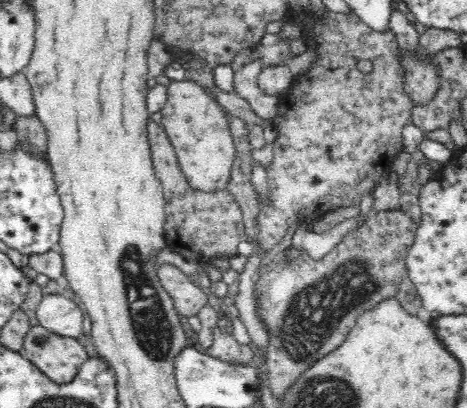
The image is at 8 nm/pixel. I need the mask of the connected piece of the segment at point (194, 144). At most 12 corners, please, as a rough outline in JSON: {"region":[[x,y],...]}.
{"region":[[171,81],[161,126],[188,187],[226,191],[228,118],[195,81]]}

